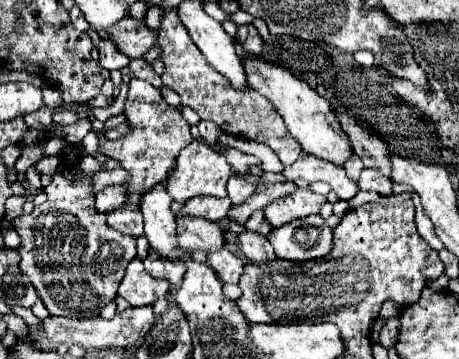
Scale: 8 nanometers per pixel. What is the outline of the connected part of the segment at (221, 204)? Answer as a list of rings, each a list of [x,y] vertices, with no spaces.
[[[199,196],[199,198],[187,200],[179,214],[183,214],[183,216],[201,216],[205,220],[219,222],[219,220],[223,220],[227,216],[229,208],[231,208],[229,198],[213,198],[213,196],[205,198],[205,196]]]

